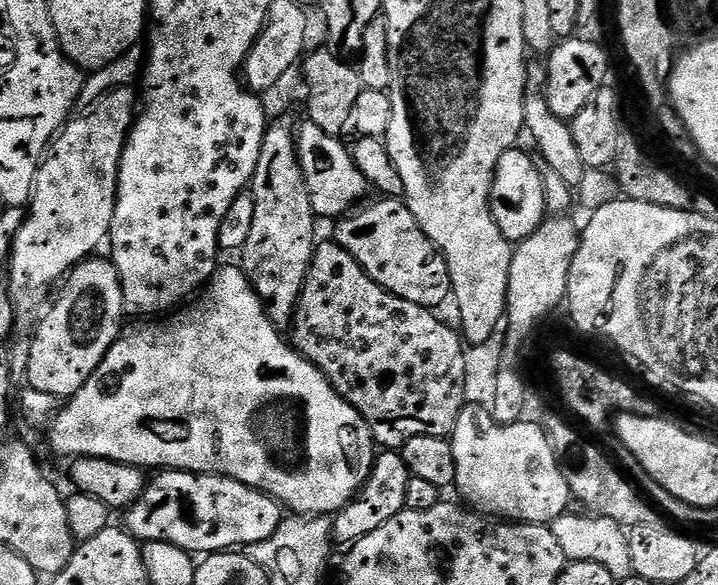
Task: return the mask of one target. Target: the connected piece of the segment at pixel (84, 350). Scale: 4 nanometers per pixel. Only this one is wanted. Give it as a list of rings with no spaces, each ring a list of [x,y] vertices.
[[[89,258],[82,264],[77,264],[63,281],[64,293],[60,301],[49,310],[36,332],[36,337],[30,340],[28,349],[28,375],[26,384],[29,389],[50,394],[59,398],[71,398],[94,374],[94,370],[102,362],[102,358],[110,350],[122,331],[126,320],[124,296],[120,285],[118,270],[112,265],[111,259],[96,260]]]

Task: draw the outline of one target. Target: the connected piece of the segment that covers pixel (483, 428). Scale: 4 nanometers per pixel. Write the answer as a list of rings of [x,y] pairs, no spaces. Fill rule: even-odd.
[[[465,403],[450,437],[456,467],[454,488],[455,491],[460,491],[459,499],[469,509],[489,518],[499,518],[504,522],[551,525],[553,520],[569,511],[568,500],[570,504],[573,495],[568,488],[564,469],[556,458],[556,450],[548,438],[547,431],[541,425],[539,428],[536,424],[528,423],[500,424],[485,405],[483,408],[480,404]]]

